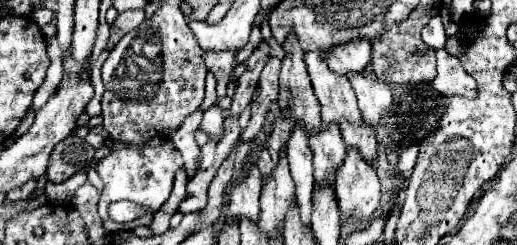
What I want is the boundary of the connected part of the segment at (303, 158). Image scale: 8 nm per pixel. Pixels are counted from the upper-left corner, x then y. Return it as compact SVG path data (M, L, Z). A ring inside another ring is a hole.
M302 124L294 126L294 132L288 140L288 160L290 172L296 182L296 200L300 204L300 216L304 224L310 224L310 210L308 210L308 194L314 188L314 174L312 174L312 150L308 146L308 134Z

